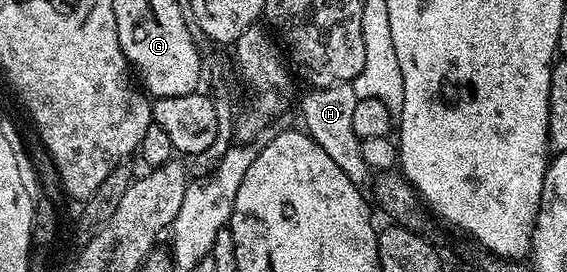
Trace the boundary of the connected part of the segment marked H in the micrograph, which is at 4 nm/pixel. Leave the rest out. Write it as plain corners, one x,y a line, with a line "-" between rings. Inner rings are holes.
342,82
336,86
311,88
306,92
308,94
303,98
302,129
311,135
313,141
321,144
321,148
325,148
329,160
333,160
333,164
337,164
337,168
341,168
341,172
345,172
345,176
349,176
355,186
366,187
369,171
361,156
361,139
353,128
353,112
360,100
355,94
354,85

